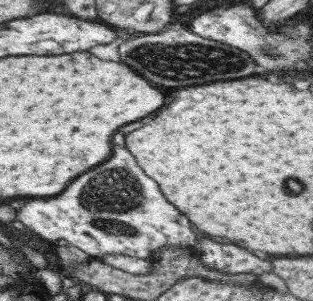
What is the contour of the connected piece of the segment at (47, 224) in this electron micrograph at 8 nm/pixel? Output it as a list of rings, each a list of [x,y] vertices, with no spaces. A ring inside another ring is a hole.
[[[112,147],[112,155],[94,167],[92,171],[82,173],[76,177],[60,195],[48,199],[28,199],[24,205],[16,211],[16,221],[20,221],[28,231],[38,235],[40,239],[48,242],[56,242],[64,239],[68,244],[78,247],[89,256],[90,259],[102,261],[103,255],[122,254],[136,259],[150,261],[150,256],[164,246],[176,246],[190,248],[196,243],[196,235],[190,229],[190,223],[184,215],[180,215],[158,191],[158,185],[148,179],[142,169],[134,163],[132,155],[124,147]]]

